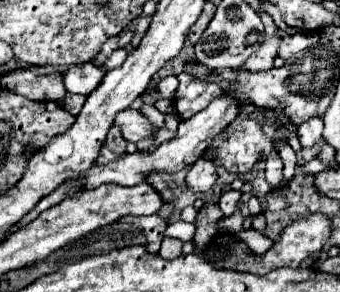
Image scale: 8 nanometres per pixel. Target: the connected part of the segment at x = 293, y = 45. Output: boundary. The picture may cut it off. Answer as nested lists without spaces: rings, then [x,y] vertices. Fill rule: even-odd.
[[[297,32],[297,34],[293,34],[293,36],[283,36],[277,56],[287,60],[287,58],[295,56],[297,52],[301,52],[301,50],[305,50],[305,48],[317,44],[317,42],[319,42],[319,34]]]

